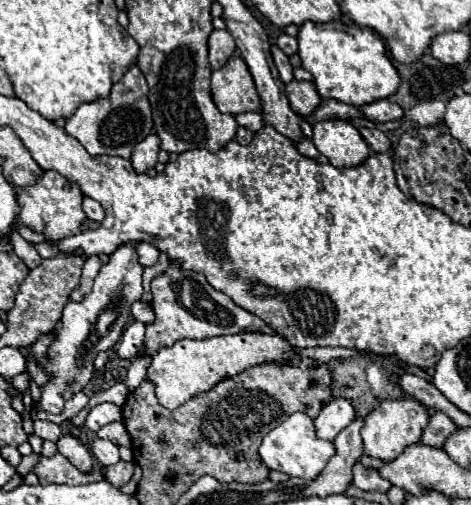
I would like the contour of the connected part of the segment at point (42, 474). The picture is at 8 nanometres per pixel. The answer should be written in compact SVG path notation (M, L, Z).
M56 453L54 457L42 457L32 469L42 485L48 483L66 483L66 485L82 485L82 483L94 483L104 479L104 473L94 469L92 473L80 473L64 455Z

